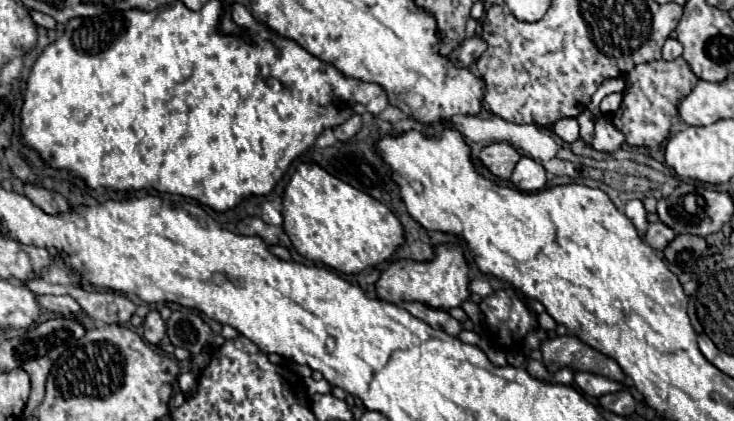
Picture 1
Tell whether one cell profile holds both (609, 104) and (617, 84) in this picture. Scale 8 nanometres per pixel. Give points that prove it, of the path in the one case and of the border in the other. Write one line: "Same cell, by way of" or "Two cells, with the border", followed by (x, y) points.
Two cells, with the border (601, 114), (599, 106), (602, 102), (602, 99), (604, 99), (604, 97), (607, 97), (608, 95), (611, 95), (612, 93), (623, 92)

